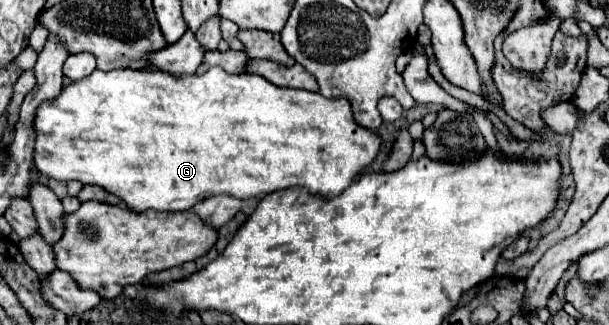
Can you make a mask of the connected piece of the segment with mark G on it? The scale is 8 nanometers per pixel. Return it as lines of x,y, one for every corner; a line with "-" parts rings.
220,67
208,69
204,75
182,75
182,77
172,77
164,71
146,71
146,69
114,69
114,71
100,71
96,69
92,75
80,81
72,81
68,87
62,89
62,95
56,99
42,103
42,107
36,111
36,147
34,147
34,163
40,173
54,177
58,181
70,181
76,179
84,185
100,185
106,191
118,195
130,209
134,211
146,211
146,209
156,209
156,211
188,211
202,199
214,197
214,195
230,195
236,199
254,199
268,195
272,191
288,189
288,187
306,187
312,195
320,195
322,199
334,199
338,197
344,189
348,189
354,179
360,175
360,171
370,165
380,149
382,149
382,137
376,131
370,131
362,125
356,123
352,105
348,99
328,99
320,93
314,91
304,91
304,89
286,89
286,87
276,87
270,81
266,81
260,75
252,73
238,73
230,75
222,71

